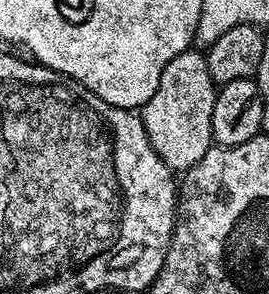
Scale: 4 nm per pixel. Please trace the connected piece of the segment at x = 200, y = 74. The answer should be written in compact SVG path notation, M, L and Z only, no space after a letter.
M196 49L178 53L162 69L158 89L150 101L146 101L139 112L140 120L148 134L150 145L158 157L173 173L188 171L214 146L212 138L212 118L217 84L212 82L208 72L208 60Z

